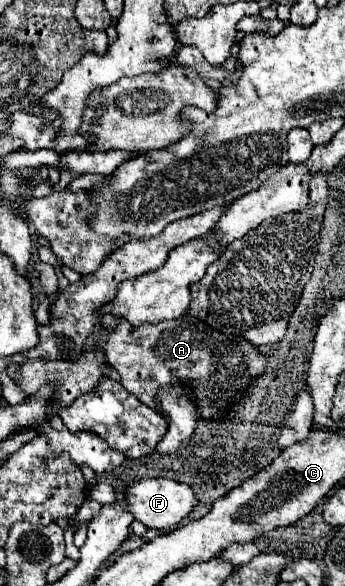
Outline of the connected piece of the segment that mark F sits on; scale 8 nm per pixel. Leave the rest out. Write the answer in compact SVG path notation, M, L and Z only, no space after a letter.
M144 478L140 482L134 482L124 490L124 500L128 512L142 522L146 528L156 528L156 530L168 530L176 528L180 520L184 520L192 508L196 506L196 496L188 484L178 484L170 478Z

